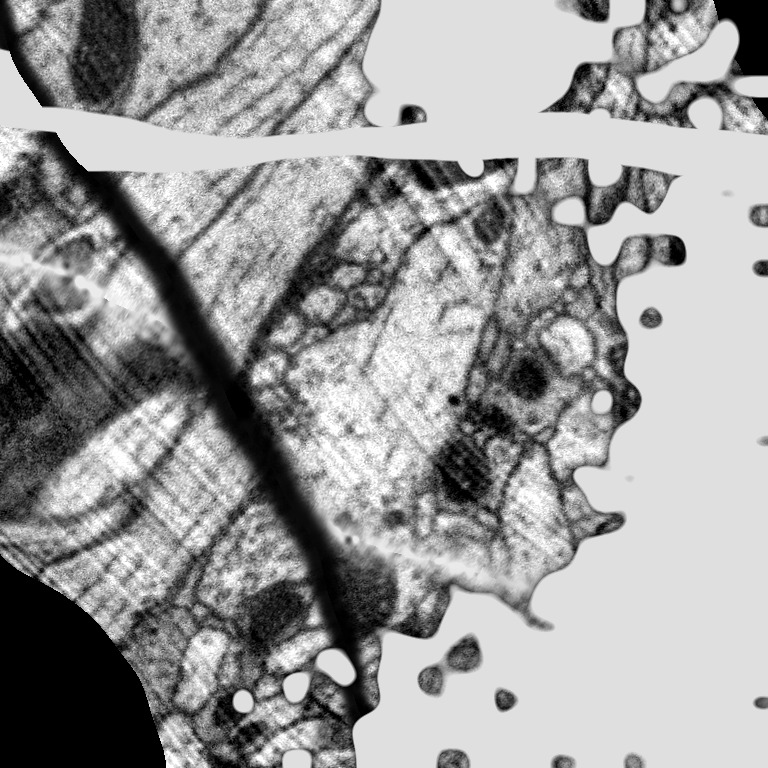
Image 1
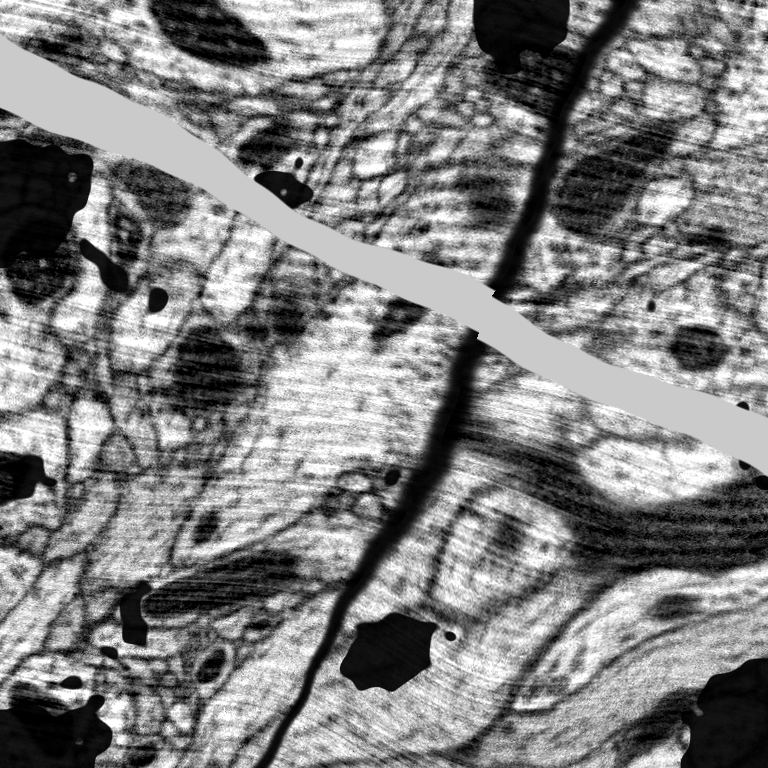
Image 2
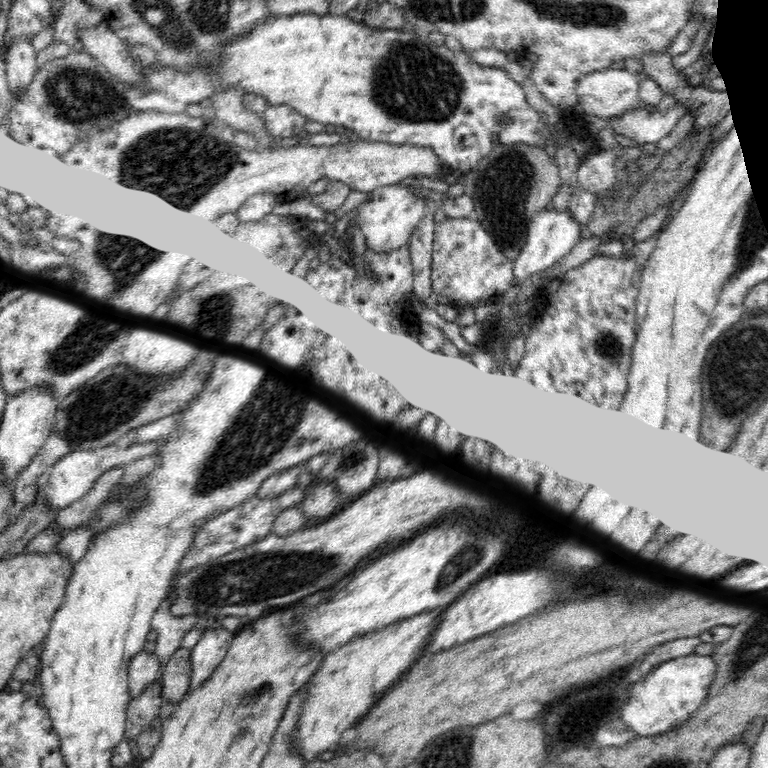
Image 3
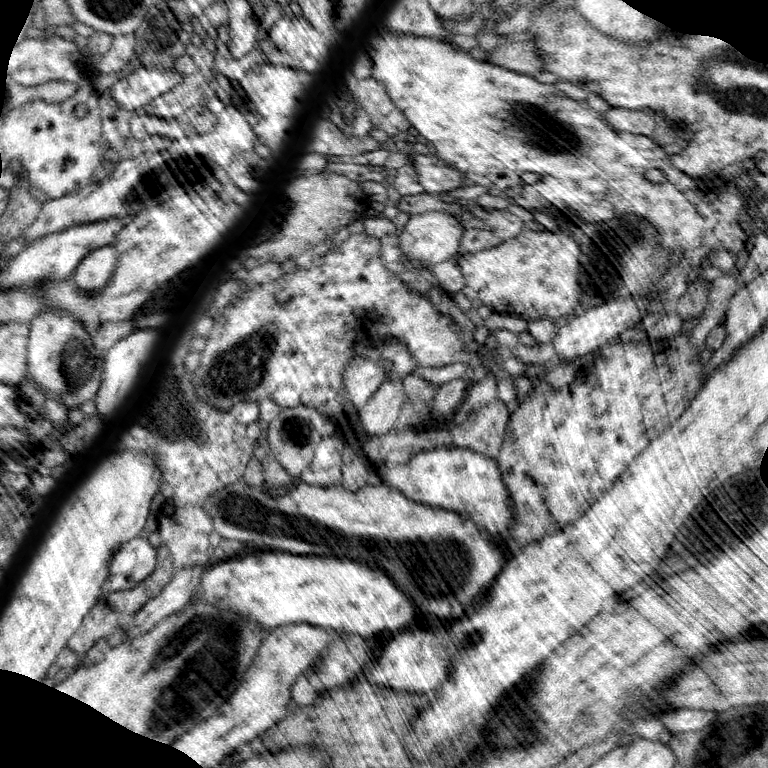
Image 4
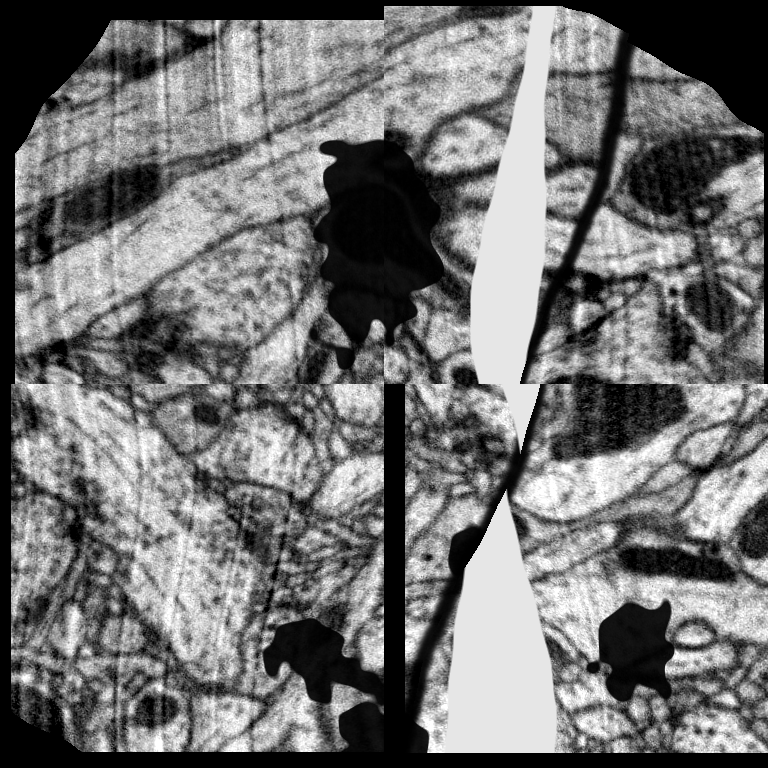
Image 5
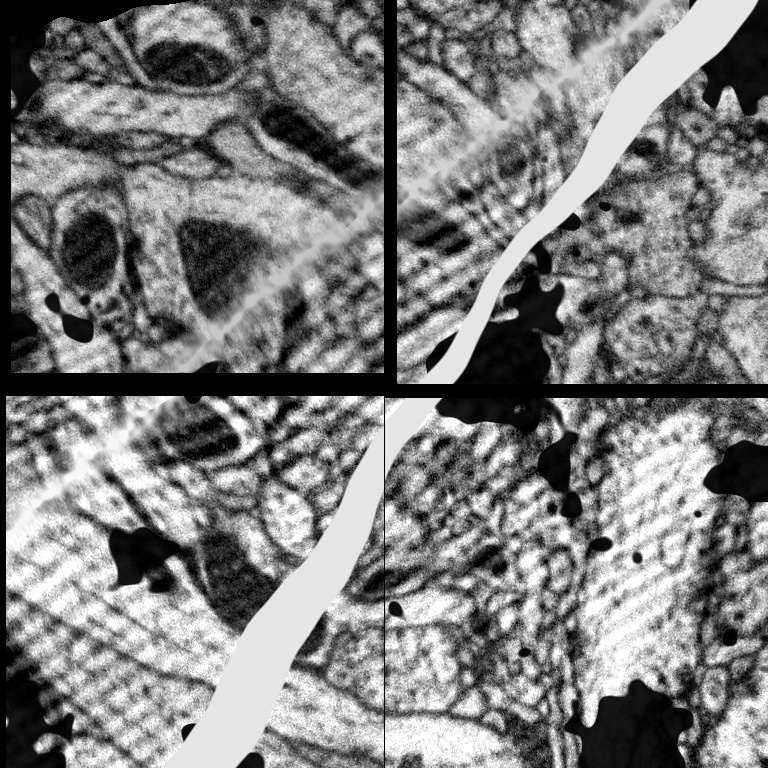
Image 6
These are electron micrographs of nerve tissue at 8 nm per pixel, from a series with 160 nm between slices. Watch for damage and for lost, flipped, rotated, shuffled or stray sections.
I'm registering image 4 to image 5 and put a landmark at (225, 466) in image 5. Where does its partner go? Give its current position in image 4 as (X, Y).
(557, 245)

